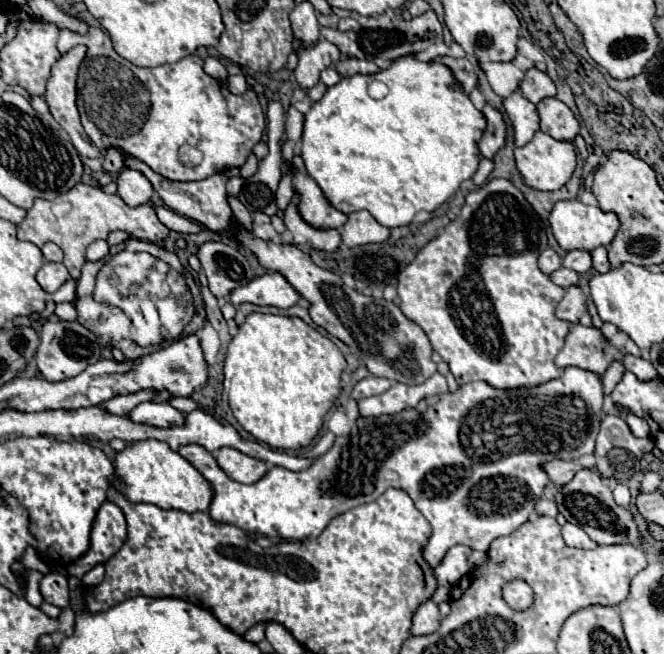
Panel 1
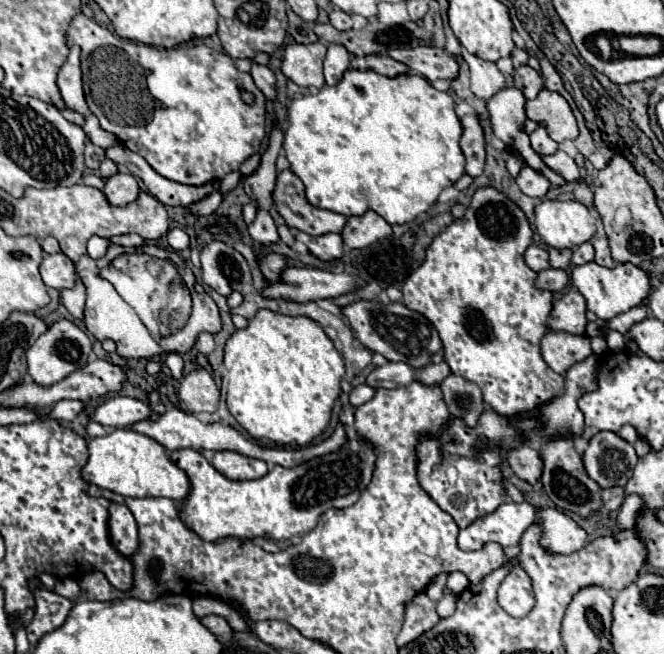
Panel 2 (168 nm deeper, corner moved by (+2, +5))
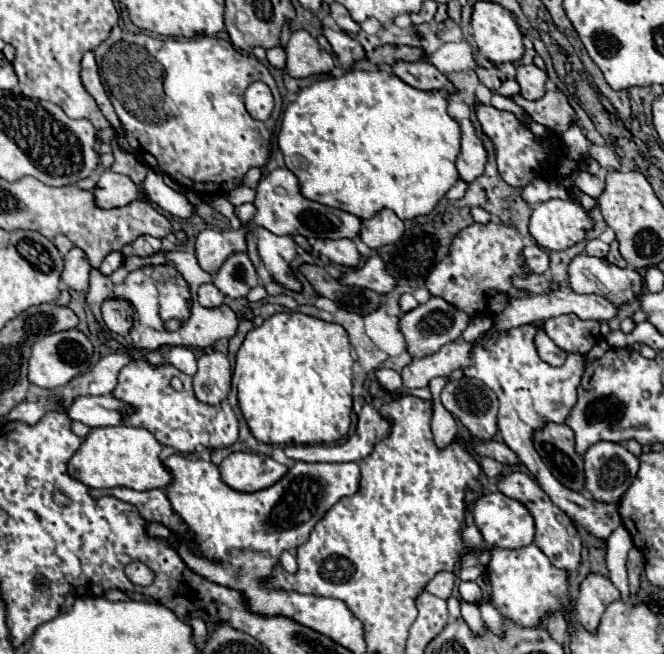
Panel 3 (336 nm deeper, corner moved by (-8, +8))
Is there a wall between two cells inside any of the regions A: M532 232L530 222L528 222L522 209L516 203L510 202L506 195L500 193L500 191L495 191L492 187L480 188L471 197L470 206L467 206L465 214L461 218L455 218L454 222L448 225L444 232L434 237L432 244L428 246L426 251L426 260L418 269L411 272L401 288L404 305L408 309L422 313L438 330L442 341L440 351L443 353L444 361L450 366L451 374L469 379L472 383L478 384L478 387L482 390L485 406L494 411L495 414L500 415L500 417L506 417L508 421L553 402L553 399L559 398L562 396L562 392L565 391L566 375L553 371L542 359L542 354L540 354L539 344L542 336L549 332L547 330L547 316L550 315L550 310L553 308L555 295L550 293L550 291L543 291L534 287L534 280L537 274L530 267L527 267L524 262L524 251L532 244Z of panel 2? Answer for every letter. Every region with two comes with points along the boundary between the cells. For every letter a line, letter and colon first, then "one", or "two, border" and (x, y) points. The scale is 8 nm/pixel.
A: one

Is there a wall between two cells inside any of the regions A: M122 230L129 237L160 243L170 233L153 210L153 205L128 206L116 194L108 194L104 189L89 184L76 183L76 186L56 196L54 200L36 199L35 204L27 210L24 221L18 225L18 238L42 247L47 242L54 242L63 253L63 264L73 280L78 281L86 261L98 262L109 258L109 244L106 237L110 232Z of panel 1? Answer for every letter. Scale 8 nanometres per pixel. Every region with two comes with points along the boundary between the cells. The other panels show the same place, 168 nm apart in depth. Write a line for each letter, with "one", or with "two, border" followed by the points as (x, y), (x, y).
A: two, border (104, 239), (96, 239), (86, 248), (84, 253), (87, 259)

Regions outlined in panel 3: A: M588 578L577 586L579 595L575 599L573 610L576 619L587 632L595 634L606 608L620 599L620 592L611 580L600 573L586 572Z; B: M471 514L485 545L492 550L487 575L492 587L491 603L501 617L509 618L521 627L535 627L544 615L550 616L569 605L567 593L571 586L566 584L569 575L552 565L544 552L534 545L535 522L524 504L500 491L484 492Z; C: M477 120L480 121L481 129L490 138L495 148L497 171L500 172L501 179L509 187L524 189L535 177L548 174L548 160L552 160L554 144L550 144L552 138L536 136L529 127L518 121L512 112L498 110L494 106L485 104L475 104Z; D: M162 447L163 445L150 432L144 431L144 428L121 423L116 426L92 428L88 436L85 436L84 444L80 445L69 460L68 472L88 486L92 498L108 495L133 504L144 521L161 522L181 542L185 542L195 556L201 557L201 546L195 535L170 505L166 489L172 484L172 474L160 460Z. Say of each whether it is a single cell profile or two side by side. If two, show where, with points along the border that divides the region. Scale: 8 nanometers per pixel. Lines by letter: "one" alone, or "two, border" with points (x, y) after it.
A: one
B: two, border (533, 543), (515, 548), (491, 547)
C: one
D: two, border (89, 489), (118, 486), (130, 487), (137, 491), (155, 488), (165, 490)

